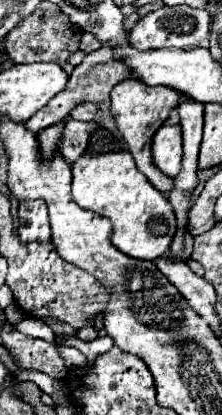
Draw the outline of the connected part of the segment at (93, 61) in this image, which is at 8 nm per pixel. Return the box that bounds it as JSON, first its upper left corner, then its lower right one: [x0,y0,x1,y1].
[26,44,132,132]

